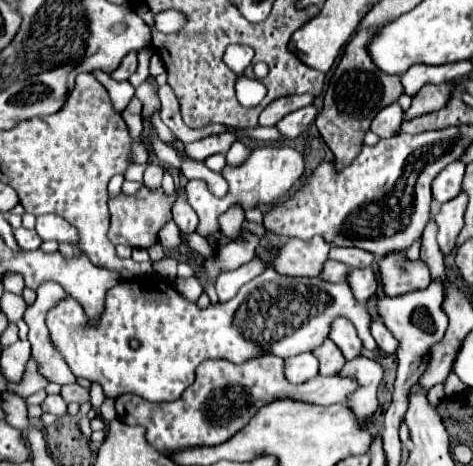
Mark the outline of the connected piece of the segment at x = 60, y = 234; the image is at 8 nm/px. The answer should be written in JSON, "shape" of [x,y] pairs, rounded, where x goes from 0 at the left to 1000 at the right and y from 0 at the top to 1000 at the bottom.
{"shape":[[[116,459],[82,464],[76,468],[74,491],[91,517],[104,517],[104,513],[116,513],[125,521],[146,517],[163,534],[163,496],[154,483],[146,483],[144,474],[131,472],[131,466]]]}

